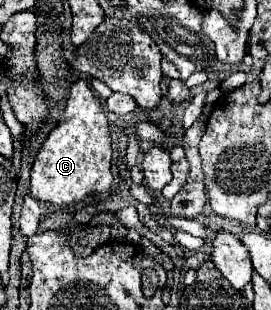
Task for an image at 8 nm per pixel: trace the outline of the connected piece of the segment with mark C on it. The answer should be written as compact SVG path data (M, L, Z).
M78 80L72 84L68 104L54 126L54 130L44 140L34 166L30 180L30 194L36 200L50 202L58 208L70 206L74 202L84 200L92 192L108 192L112 186L112 142L108 120L102 110L100 100L92 92L86 80Z

